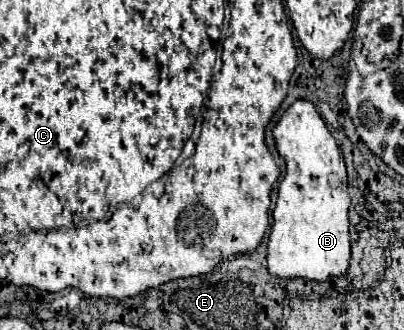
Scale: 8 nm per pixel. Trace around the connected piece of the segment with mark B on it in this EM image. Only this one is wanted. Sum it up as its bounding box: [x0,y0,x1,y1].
[268,100,350,282]

